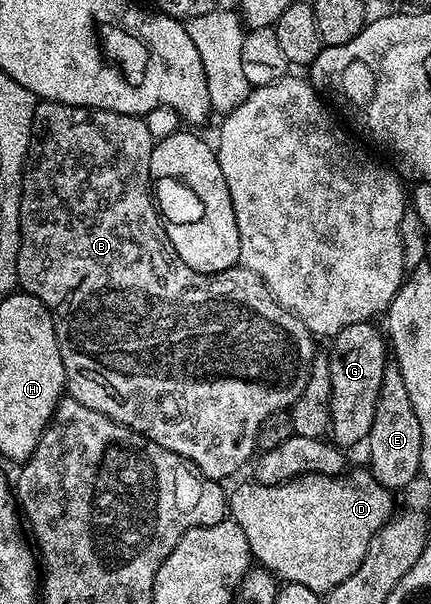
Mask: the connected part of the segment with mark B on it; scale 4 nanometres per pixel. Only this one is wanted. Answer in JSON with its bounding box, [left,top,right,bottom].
[16,102,318,481]

